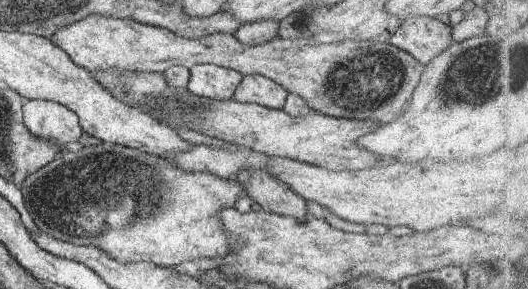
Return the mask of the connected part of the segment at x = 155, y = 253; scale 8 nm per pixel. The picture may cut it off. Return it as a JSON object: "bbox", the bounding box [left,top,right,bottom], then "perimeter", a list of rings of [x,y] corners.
{"bbox":[20,142,247,268],"perimeter":[[[107,142],[99,146],[65,149],[63,152],[59,153],[51,163],[47,163],[45,167],[41,167],[39,171],[26,177],[20,188],[29,215],[31,215],[31,219],[33,219],[39,230],[53,235],[60,240],[70,241],[74,244],[100,247],[103,251],[107,251],[113,259],[117,259],[121,263],[147,262],[157,264],[164,268],[172,268],[175,267],[175,265],[181,265],[181,263],[216,262],[233,254],[238,249],[241,249],[242,243],[239,242],[240,240],[228,235],[227,231],[224,229],[221,213],[227,208],[235,208],[236,202],[247,195],[243,183],[240,183],[235,177],[223,179],[223,177],[213,175],[213,173],[209,173],[209,171],[187,171],[187,169],[181,169],[181,167],[175,167],[167,158],[149,154],[146,151],[143,152],[120,145],[108,144]]]}

